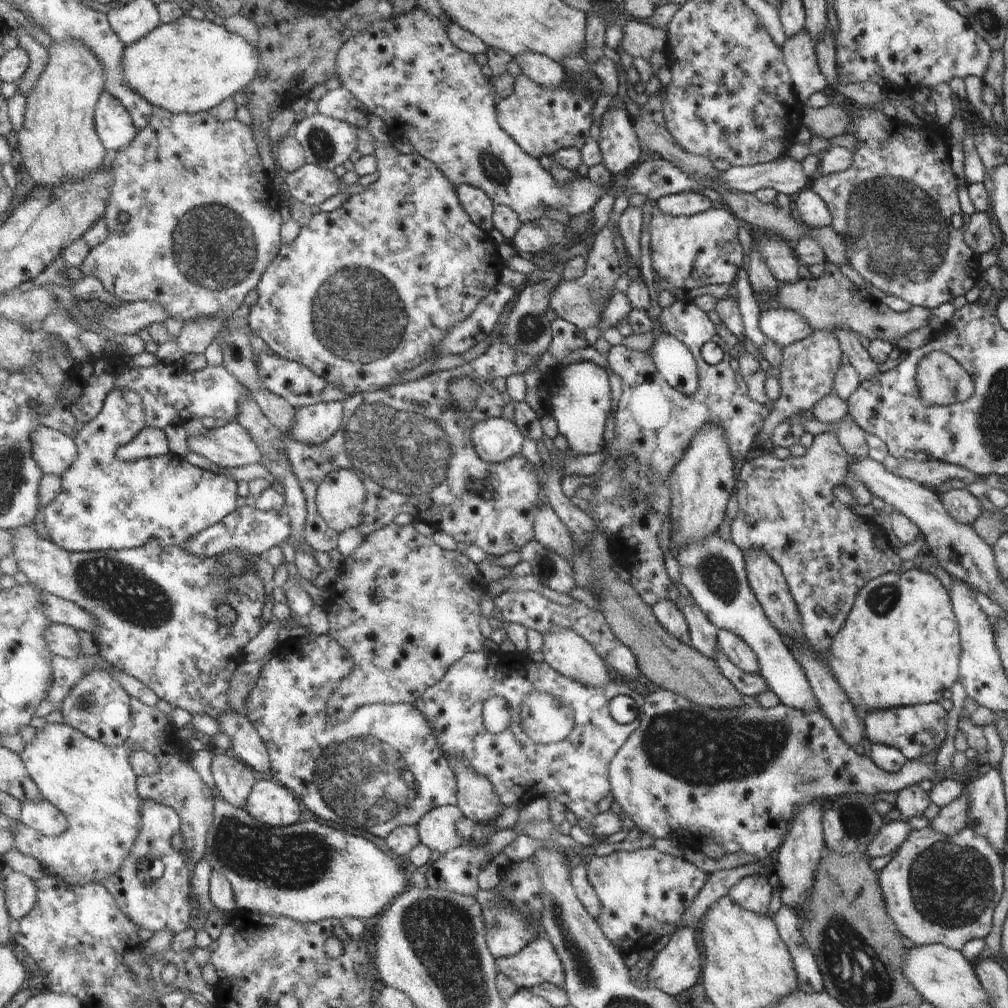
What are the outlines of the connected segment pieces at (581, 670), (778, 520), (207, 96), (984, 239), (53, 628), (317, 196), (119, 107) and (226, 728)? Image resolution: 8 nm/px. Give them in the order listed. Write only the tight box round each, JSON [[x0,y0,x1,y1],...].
[[541,627,613,687],[729,431,902,656],[123,15,261,113],[963,211,994,258],[44,623,81,659],[284,162,339,205],[95,90,141,150],[215,712,273,775]]

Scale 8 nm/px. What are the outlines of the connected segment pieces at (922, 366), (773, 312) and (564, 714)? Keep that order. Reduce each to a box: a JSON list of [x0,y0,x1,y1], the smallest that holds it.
[[914,351,974,408],[759,309,813,346],[521,691,573,743]]

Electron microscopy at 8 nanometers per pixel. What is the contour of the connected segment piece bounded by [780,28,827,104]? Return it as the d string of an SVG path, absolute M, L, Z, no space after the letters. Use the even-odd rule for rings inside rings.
M805 28L787 37L780 49L792 89L802 104L805 104L813 92L823 92L827 88L825 78L816 63L814 42Z

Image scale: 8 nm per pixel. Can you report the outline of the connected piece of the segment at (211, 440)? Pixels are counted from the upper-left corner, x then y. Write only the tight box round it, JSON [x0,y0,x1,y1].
[187,422,264,469]

